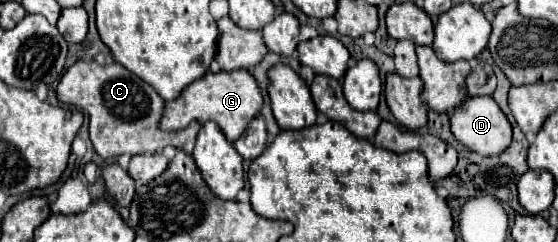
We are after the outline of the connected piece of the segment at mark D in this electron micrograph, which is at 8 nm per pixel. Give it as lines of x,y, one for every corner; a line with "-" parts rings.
474,96
468,98
454,114
450,114
450,124
452,124
452,134
454,138
468,146
472,152
478,152
482,156
496,156
508,150
512,142
512,124
508,122
506,114
500,110
500,106
494,102
492,96

